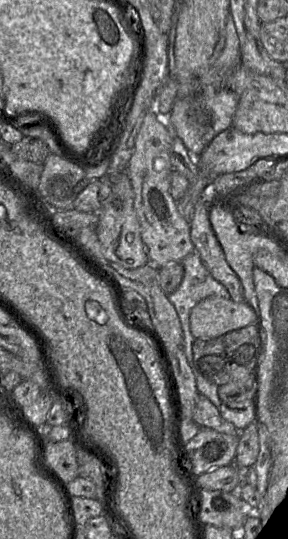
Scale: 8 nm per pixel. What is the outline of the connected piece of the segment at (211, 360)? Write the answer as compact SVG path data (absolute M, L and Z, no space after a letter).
M253 325L231 331L215 339L195 339L192 350L193 366L196 372L218 387L230 380L247 380L248 376L254 374L254 372L256 378L260 339Z

